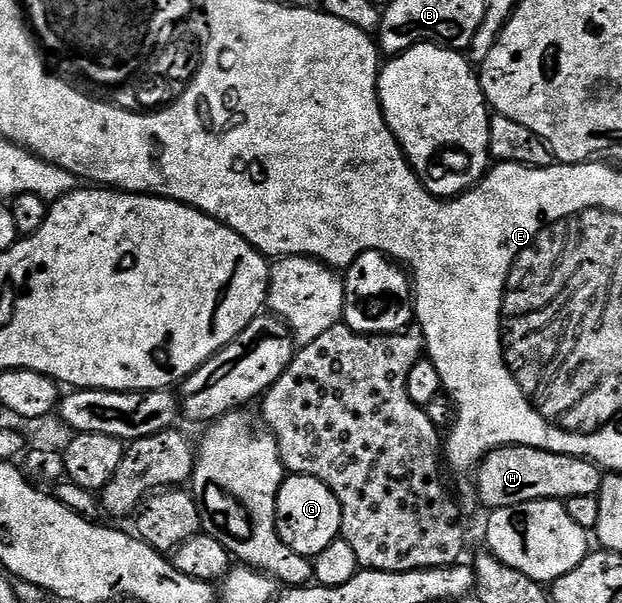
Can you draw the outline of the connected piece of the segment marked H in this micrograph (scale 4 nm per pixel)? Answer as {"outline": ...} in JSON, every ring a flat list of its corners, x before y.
{"outline":[[509,444,506,448,488,453,478,465,476,475,478,496,487,504,487,509,493,510,537,500,565,502,572,498,597,496,604,472,593,460,585,460,582,456,556,454,539,448]]}

